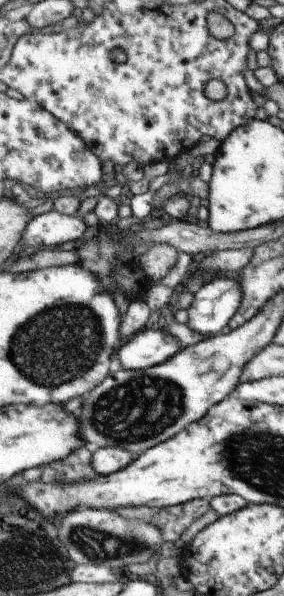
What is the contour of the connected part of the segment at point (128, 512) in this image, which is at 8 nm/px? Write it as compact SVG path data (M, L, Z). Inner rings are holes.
M194 499L186 504L172 505L167 508L122 507L115 511L129 519L140 519L155 524L163 534L164 540L175 543L210 509L207 499Z

